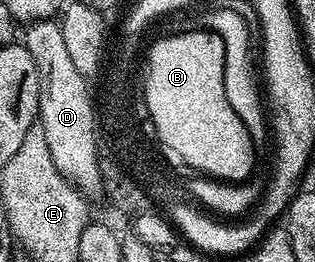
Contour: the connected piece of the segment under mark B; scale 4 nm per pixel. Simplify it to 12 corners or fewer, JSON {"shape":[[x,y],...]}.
{"shape":[[223,38],[164,40],[146,82],[158,141],[245,182],[255,149],[227,102]]}

